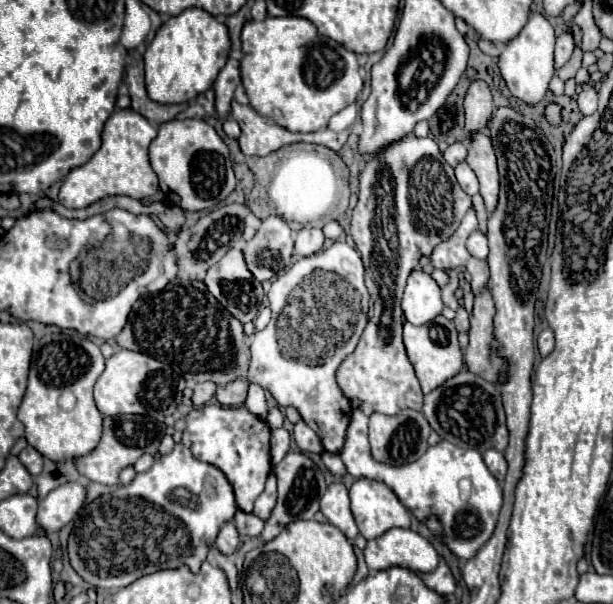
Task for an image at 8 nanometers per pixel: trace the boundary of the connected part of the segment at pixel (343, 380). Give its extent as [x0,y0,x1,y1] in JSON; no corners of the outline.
[337,134,471,416]

